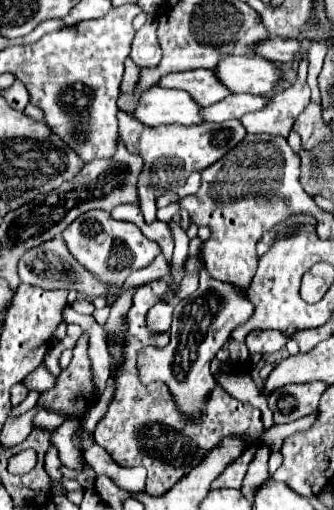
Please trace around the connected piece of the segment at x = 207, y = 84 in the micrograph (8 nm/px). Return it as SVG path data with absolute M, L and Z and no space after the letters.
M201 68L165 74L163 78L159 78L157 86L185 90L187 94L191 94L191 98L195 98L195 102L199 102L199 106L211 106L211 104L215 104L215 102L219 102L231 94L217 80L213 70L201 70Z

